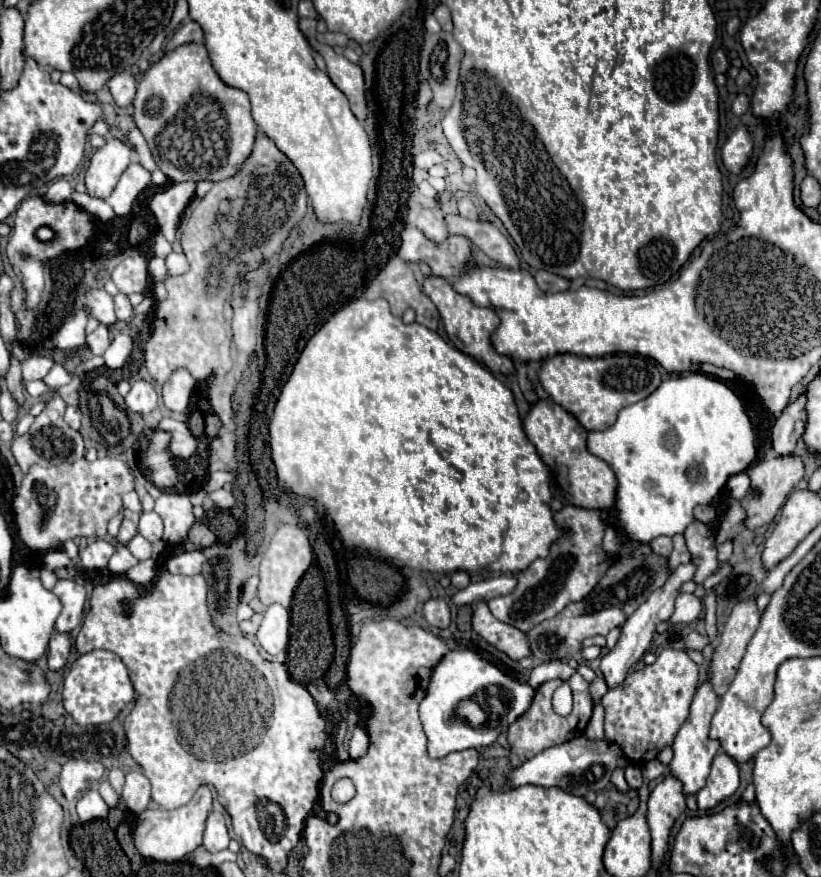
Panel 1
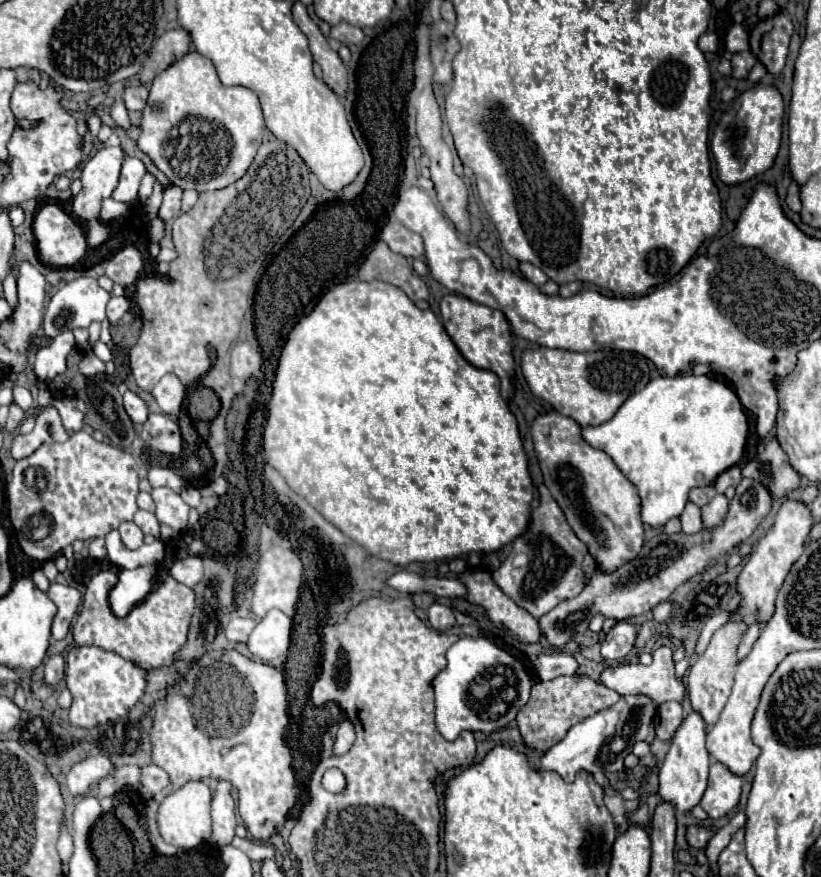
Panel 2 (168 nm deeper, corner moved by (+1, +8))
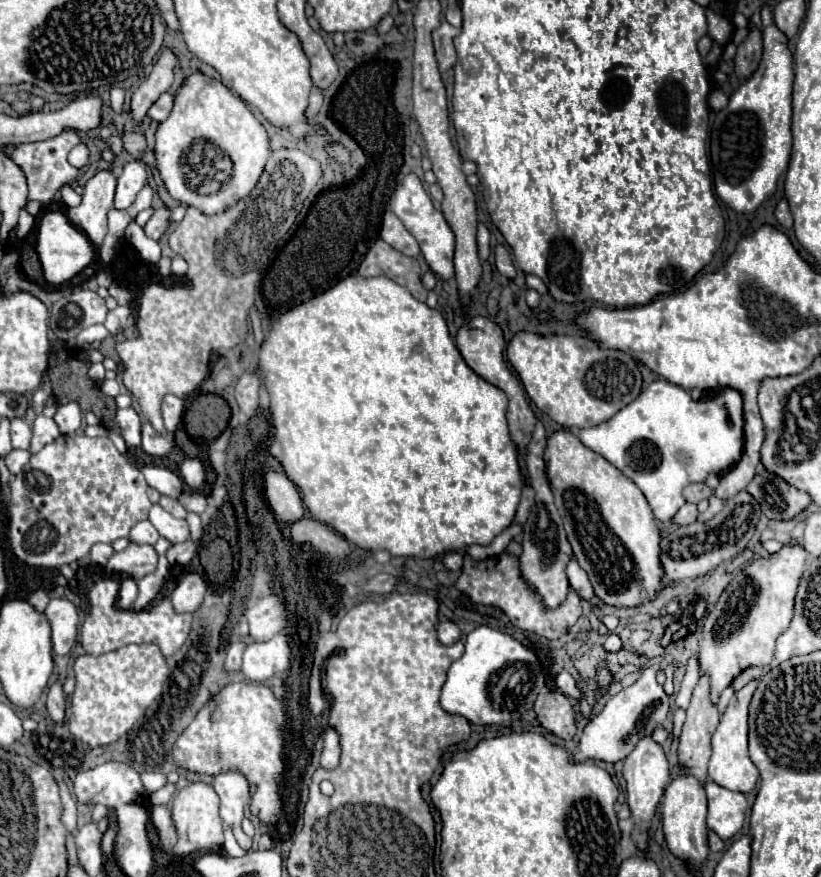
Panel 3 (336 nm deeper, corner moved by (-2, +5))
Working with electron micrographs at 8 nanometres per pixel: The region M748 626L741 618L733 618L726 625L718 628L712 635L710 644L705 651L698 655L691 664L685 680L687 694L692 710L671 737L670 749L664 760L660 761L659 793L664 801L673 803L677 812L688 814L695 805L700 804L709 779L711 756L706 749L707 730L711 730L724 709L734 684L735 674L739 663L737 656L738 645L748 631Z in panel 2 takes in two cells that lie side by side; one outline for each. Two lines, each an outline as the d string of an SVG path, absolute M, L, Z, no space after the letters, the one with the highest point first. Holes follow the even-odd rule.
M735 617L733 620L728 621L726 625L718 628L712 635L708 647L698 655L695 663L691 664L689 673L684 677L689 702L692 706L691 709L700 712L701 719L704 719L706 730L711 730L717 722L720 712L724 709L731 695L739 663L737 649L742 637L748 631L748 626L741 618Z
M691 710L671 737L670 749L664 760L660 761L659 793L664 801L673 803L677 812L688 814L695 805L700 804L709 779L711 756L706 749L706 734L704 719L700 712Z

